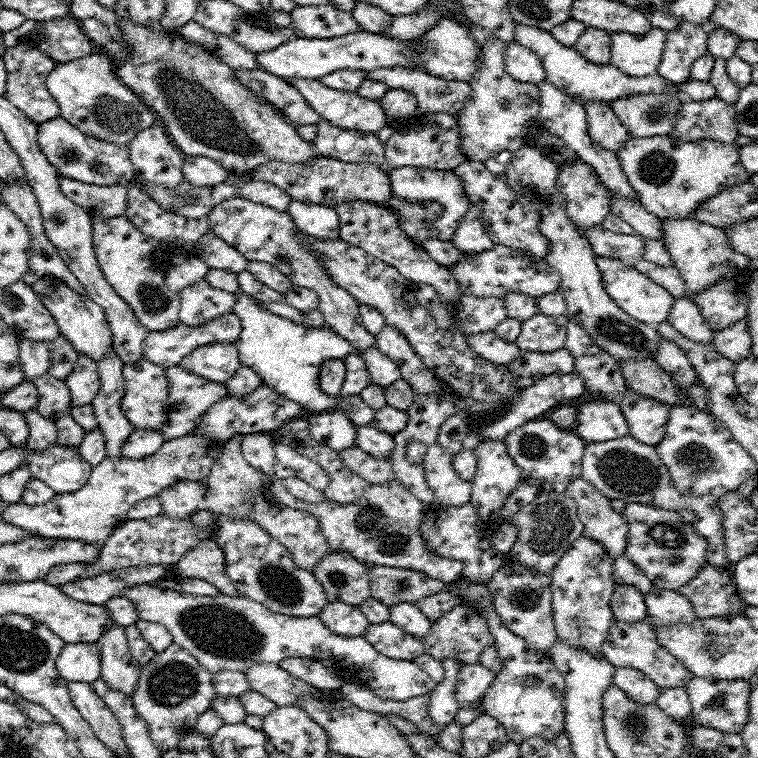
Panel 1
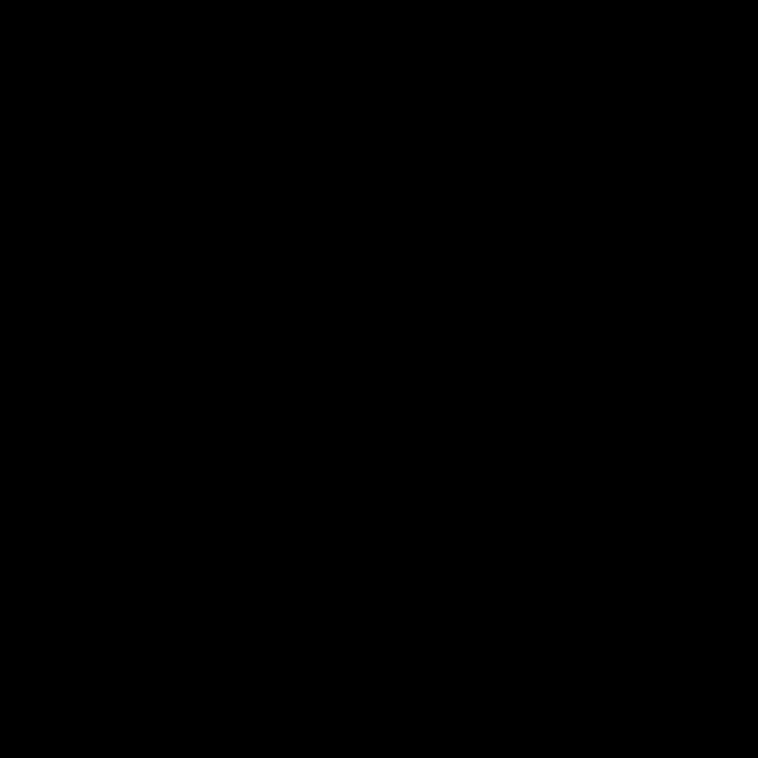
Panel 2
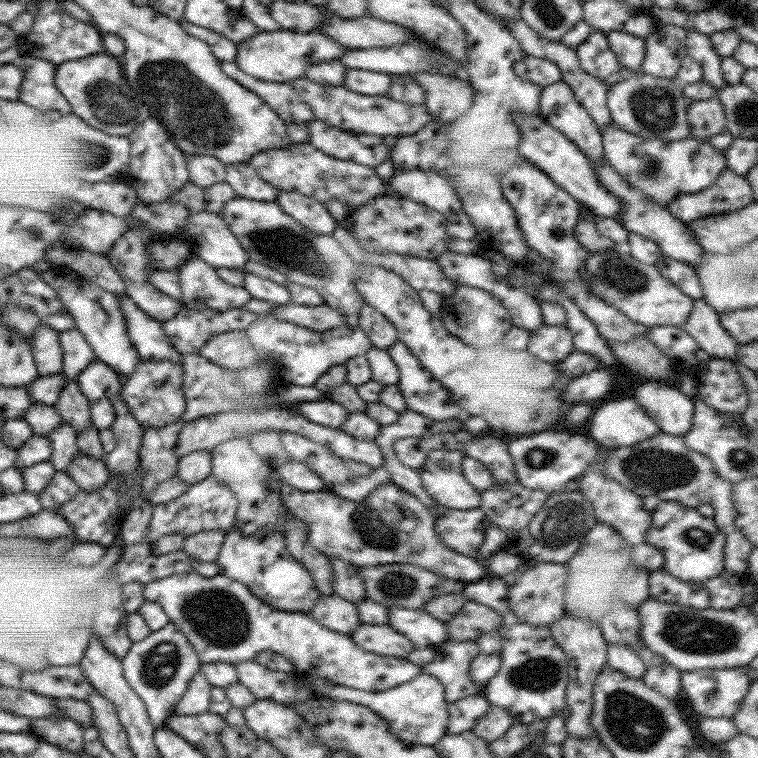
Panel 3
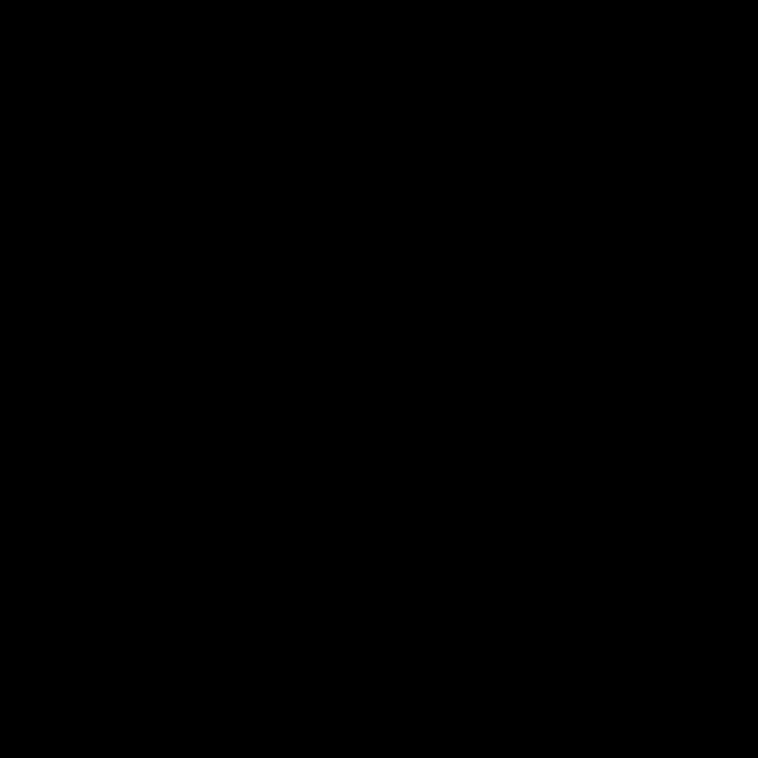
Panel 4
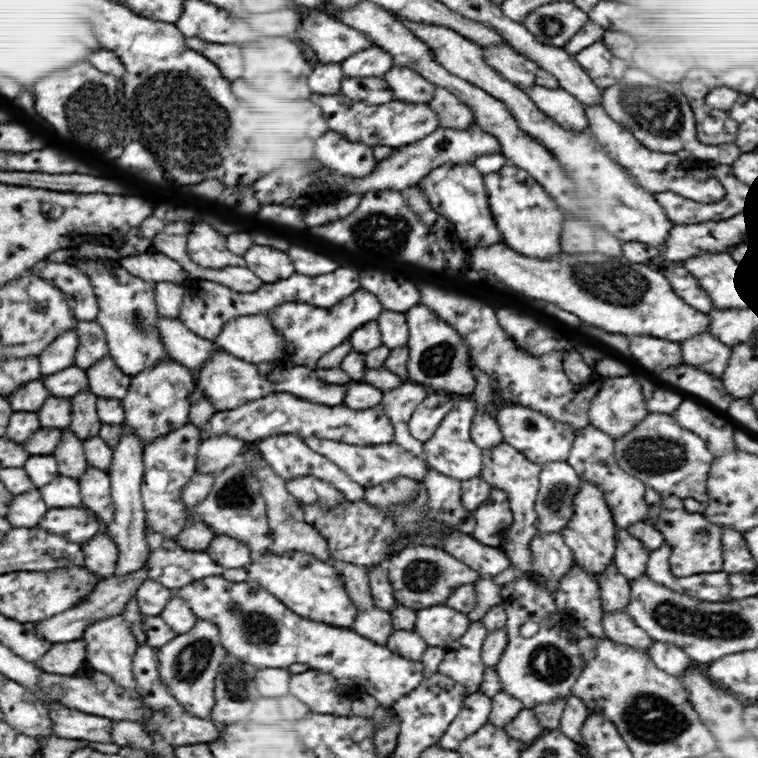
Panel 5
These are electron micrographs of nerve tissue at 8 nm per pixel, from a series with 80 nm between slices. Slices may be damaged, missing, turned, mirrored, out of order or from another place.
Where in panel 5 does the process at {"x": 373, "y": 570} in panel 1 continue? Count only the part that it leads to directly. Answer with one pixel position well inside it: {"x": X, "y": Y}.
{"x": 421, "y": 577}

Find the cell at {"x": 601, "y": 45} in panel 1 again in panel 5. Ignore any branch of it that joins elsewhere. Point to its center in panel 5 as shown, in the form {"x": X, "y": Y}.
{"x": 598, "y": 62}

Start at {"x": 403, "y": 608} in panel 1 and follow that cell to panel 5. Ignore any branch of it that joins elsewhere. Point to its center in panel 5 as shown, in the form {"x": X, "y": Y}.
{"x": 440, "y": 626}

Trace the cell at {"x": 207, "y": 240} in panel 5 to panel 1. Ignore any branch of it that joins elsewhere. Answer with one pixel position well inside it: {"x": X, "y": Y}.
{"x": 201, "y": 302}

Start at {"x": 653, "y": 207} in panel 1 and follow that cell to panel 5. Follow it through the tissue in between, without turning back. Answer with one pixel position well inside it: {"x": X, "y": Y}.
{"x": 657, "y": 172}

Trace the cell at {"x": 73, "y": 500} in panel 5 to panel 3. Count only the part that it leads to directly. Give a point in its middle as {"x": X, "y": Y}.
{"x": 62, "y": 488}

